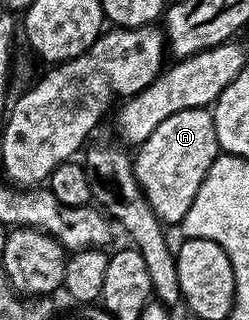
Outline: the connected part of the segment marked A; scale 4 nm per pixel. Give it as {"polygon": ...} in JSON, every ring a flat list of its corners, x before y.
{"polygon":[[207,108,181,110,170,118,165,118,143,144,138,145,134,153,135,177,149,202,153,206,153,214,167,226,178,226,185,214,189,214,189,206,193,206,193,198,197,198,197,190,201,190,201,182,205,182,205,174,209,174,209,166,221,154,217,142,215,117]]}

